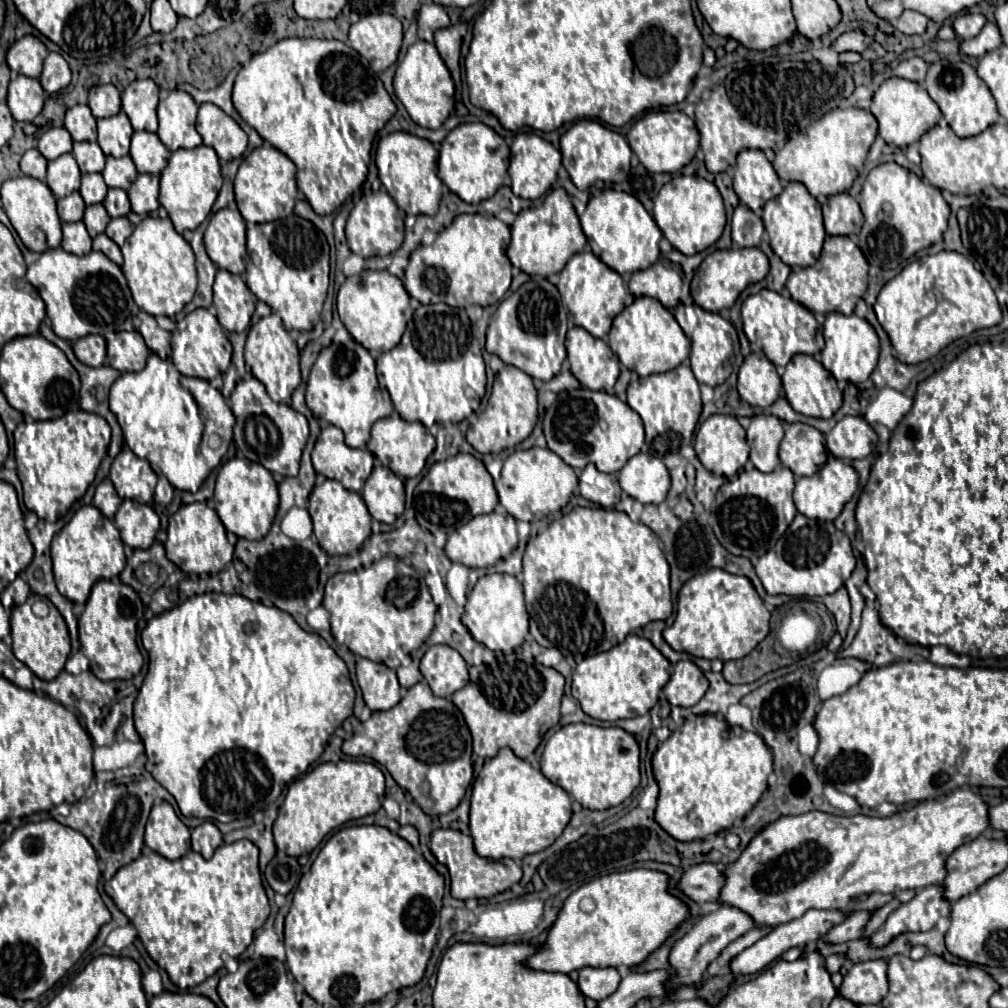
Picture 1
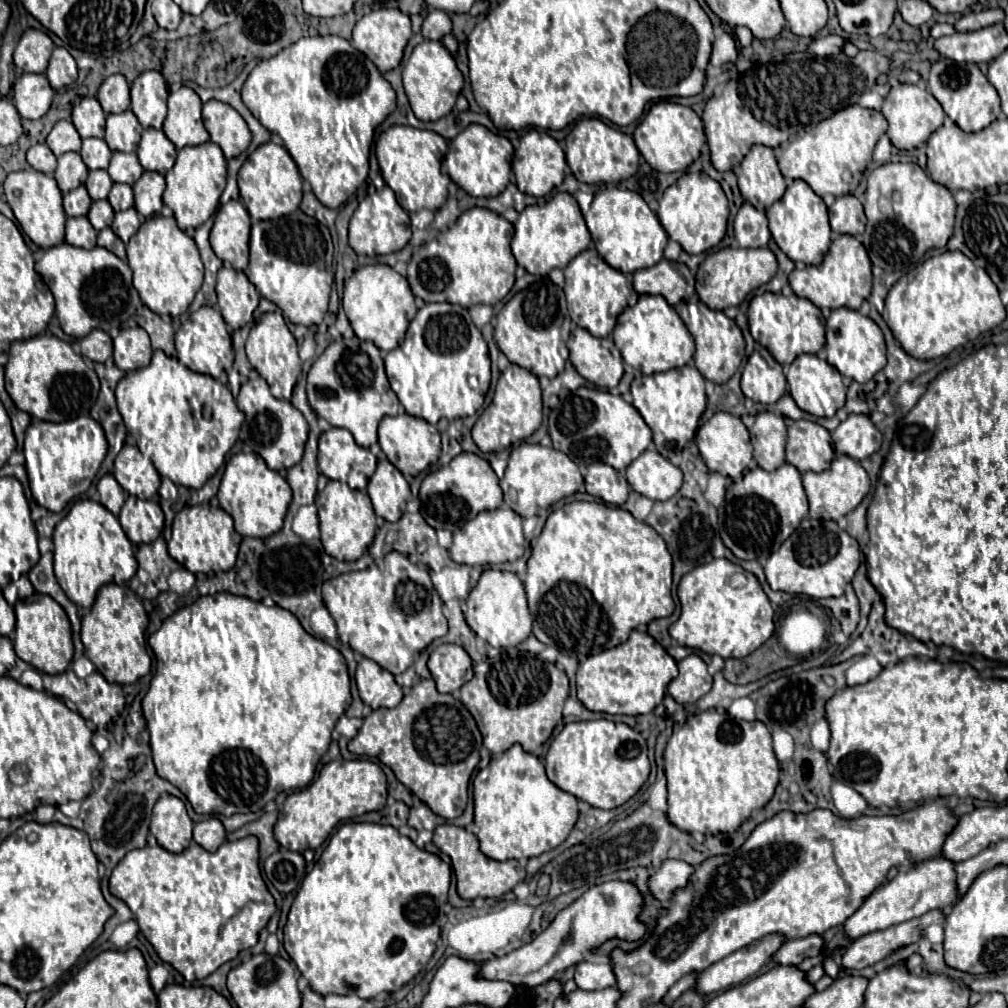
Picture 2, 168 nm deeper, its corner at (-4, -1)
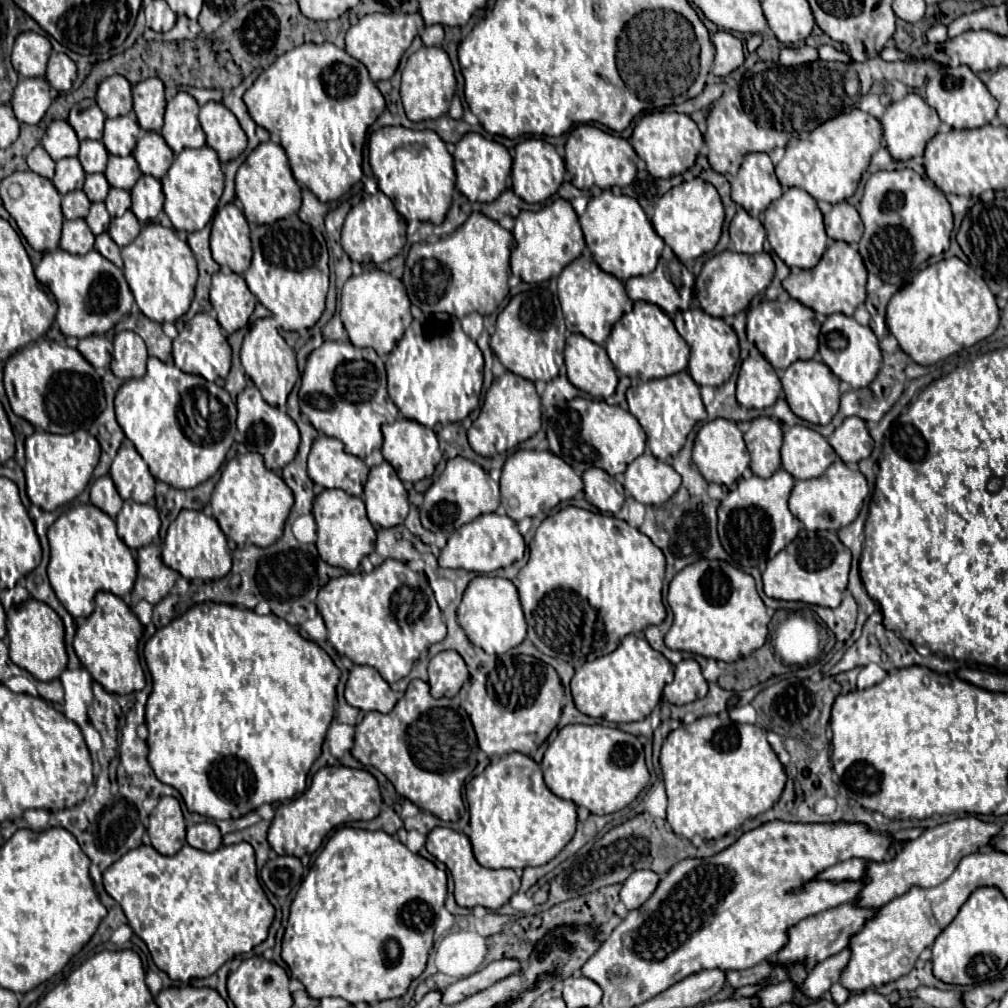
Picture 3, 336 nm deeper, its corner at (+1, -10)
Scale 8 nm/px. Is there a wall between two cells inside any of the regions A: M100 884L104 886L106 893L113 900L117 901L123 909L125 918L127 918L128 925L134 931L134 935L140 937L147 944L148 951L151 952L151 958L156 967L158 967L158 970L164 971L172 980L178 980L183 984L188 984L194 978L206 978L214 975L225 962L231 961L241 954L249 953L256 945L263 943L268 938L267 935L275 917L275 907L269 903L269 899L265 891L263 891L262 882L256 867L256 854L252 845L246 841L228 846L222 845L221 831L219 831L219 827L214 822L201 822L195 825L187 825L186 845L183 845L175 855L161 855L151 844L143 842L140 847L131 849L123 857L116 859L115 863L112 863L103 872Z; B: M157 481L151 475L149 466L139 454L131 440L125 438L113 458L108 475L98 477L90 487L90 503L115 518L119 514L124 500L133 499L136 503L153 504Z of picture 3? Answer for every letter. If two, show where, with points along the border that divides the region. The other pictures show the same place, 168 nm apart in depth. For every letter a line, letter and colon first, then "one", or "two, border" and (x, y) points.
A: two, border (186, 844), (207, 851), (215, 850), (222, 845)
B: two, border (108, 473), (116, 491), (124, 499)

